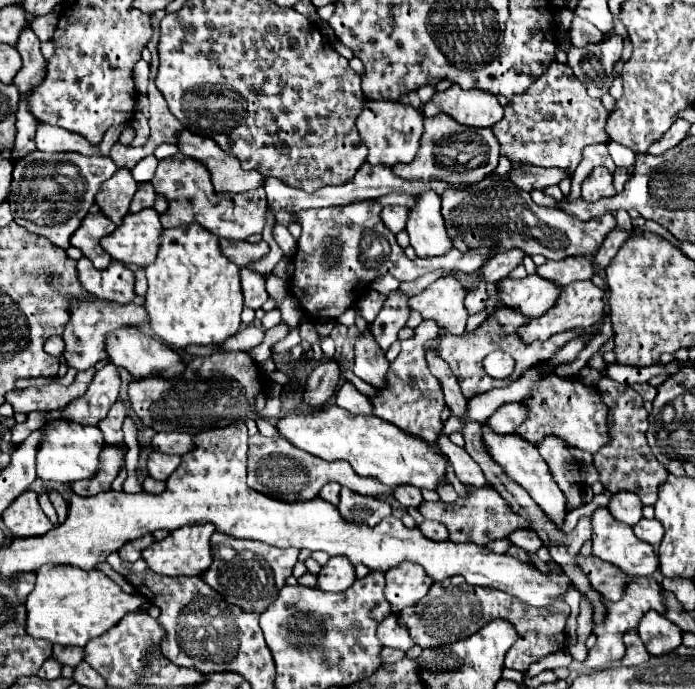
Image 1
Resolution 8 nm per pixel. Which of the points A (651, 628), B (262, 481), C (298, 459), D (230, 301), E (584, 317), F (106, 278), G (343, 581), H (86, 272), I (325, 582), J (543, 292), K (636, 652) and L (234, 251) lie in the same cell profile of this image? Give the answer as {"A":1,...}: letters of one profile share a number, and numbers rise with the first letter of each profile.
{"A":1,"B":2,"C":2,"D":3,"E":4,"F":5,"G":6,"H":5,"I":6,"J":7,"K":8,"L":9}

